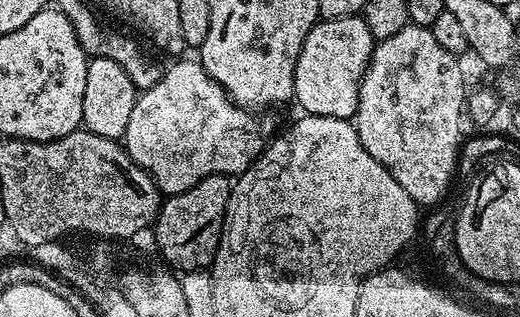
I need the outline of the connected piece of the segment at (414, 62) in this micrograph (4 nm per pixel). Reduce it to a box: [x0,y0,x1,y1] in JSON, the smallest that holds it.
[352,25,468,207]

